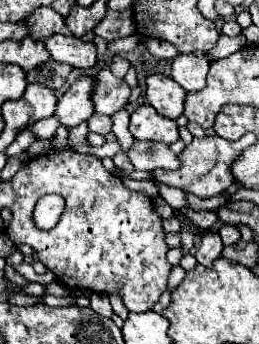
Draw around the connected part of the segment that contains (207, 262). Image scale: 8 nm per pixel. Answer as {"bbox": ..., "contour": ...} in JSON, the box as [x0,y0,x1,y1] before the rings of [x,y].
{"bbox":[195,230,223,268],"contour":[[[207,230],[207,232],[203,234],[203,238],[201,238],[201,244],[199,244],[199,248],[197,248],[195,258],[197,258],[199,264],[211,268],[213,260],[221,256],[221,250],[223,250],[223,242],[221,242],[219,232]]]}

